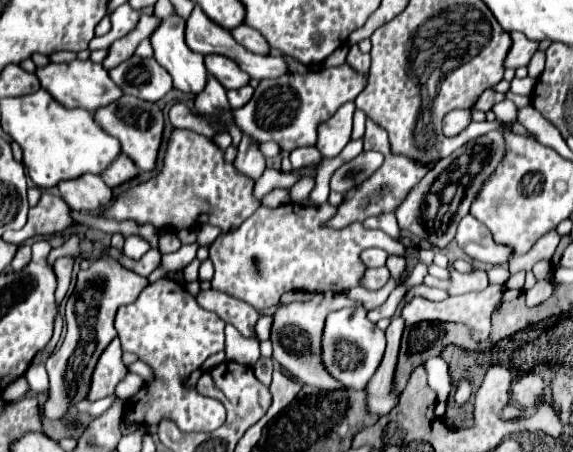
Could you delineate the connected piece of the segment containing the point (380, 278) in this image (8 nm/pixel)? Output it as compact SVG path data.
M379 267L379 269L367 269L365 277L363 277L363 285L367 289L379 289L387 283L389 279L389 269L387 267Z

